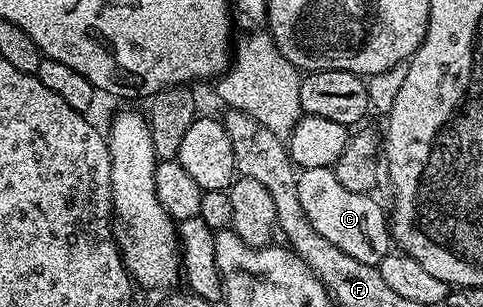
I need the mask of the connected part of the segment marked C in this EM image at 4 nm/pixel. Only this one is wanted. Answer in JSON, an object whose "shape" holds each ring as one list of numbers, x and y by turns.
{"shape":[[321,167,302,171,298,177,298,196,300,197,300,209,304,209,312,229,316,229,316,233,320,233,320,237,332,241,332,245,336,245,336,249,344,249,344,253,348,253,348,257,356,257,356,261,376,265,385,255,391,254,392,236,387,212,382,212,382,207,374,200,373,194,352,193,336,177,333,169]]}

